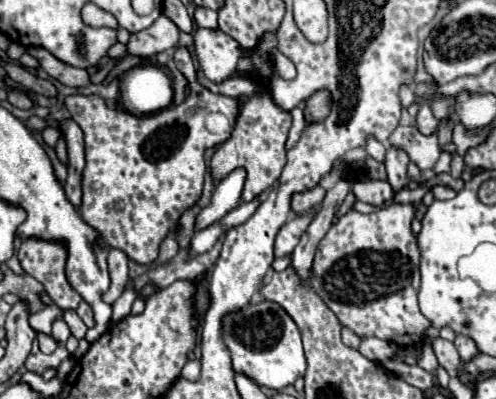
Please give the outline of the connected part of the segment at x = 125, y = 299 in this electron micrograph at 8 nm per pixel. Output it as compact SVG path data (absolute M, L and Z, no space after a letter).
M133 289L123 291L123 295L113 303L113 317L111 317L111 321L113 321L113 323L121 321L123 317L127 317L127 315L131 313L131 305L133 305L135 297L137 297L137 293L135 293Z

